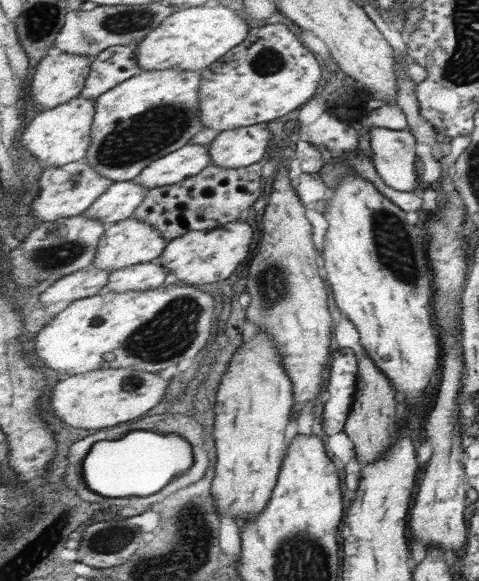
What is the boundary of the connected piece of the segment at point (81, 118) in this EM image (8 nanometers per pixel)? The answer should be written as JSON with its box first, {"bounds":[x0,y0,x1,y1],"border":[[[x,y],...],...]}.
{"bounds":[21,95,97,169],"border":[[[79,95],[65,104],[42,111],[30,121],[27,130],[23,130],[21,146],[28,150],[44,169],[57,168],[85,159],[91,146],[97,106],[96,99]]]}

